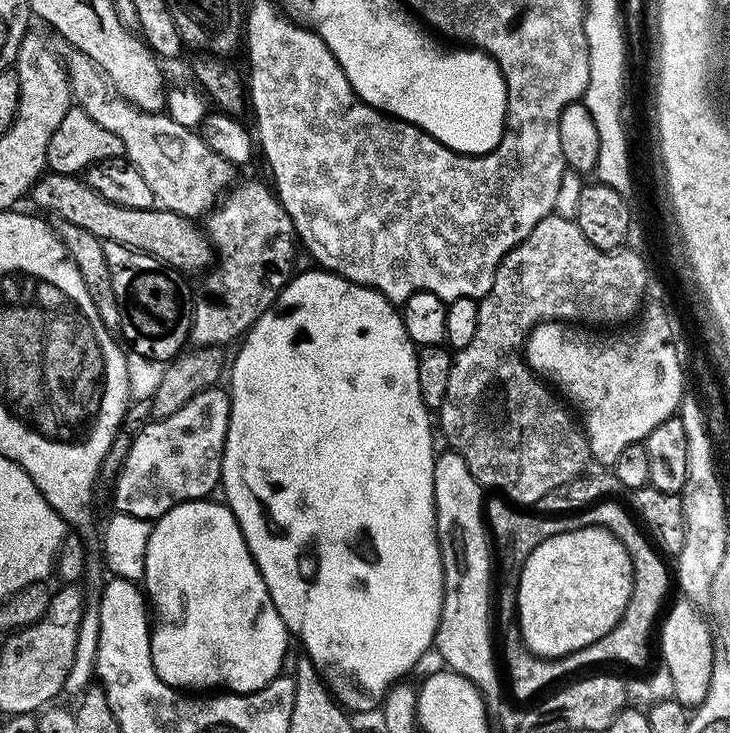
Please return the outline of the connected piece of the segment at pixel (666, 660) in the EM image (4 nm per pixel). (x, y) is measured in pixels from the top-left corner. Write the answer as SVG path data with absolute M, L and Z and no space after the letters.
M683 599L678 601L673 608L671 605L667 609L666 615L663 617L662 623L658 628L658 648L660 644L660 660L662 665L670 670L671 677L674 680L673 694L675 700L679 704L683 704L685 708L692 710L704 701L714 679L714 673L712 673L712 636L714 640L714 632L713 629L712 632L708 629L709 621L706 619L706 616L706 621L704 621L703 614L692 605L695 603L691 599Z

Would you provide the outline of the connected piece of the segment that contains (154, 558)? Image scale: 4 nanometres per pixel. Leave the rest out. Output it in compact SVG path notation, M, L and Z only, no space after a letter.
M205 498L202 500L187 500L182 502L178 506L174 506L166 514L162 514L159 520L155 521L152 525L152 533L150 534L150 542L146 546L146 562L144 576L142 579L142 588L146 593L147 599L150 601L150 612L154 617L154 623L151 625L151 641L152 641L152 660L150 668L156 673L162 683L168 684L170 687L179 690L190 690L186 688L212 688L208 690L224 690L227 689L229 693L246 693L246 692L257 692L262 690L269 684L270 681L275 680L277 676L281 675L282 669L280 668L284 664L284 655L288 652L288 640L290 641L290 633L288 627L282 622L282 618L278 614L278 610L274 606L274 602L270 598L270 594L266 590L266 582L262 578L262 574L258 570L258 566L254 562L254 558L250 554L250 550L246 546L246 538L242 538L242 530L238 526L238 522L234 518L234 514L228 509L227 503L219 502L215 504L215 499Z

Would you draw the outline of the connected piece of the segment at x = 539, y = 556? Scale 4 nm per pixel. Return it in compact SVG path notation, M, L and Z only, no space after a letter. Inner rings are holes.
M583 528L546 538L519 565L518 576L515 599L519 603L514 616L522 622L520 638L533 656L545 660L568 656L598 642L601 633L588 628L614 630L632 593L630 554L606 528ZM547 620L573 620L580 625L560 629L556 624L544 624Z

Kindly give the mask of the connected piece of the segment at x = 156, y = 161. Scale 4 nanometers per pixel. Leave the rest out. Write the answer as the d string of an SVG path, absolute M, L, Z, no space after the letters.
M61 43L58 55L68 72L75 107L86 110L86 114L90 114L90 118L94 118L94 122L98 122L98 126L111 130L122 141L123 159L132 164L134 170L138 170L138 174L142 174L146 186L150 186L150 194L154 194L159 207L166 209L167 212L189 218L197 218L196 216L200 215L203 217L217 207L221 197L227 193L229 188L233 187L234 181L237 179L237 169L230 162L226 162L226 158L214 154L214 150L210 150L210 146L206 146L206 142L200 137L199 131L179 125L164 112L144 112L128 100L123 100L120 95L117 95L116 87L109 82L107 74L90 58L90 54L82 54L82 50L78 50L72 44Z

